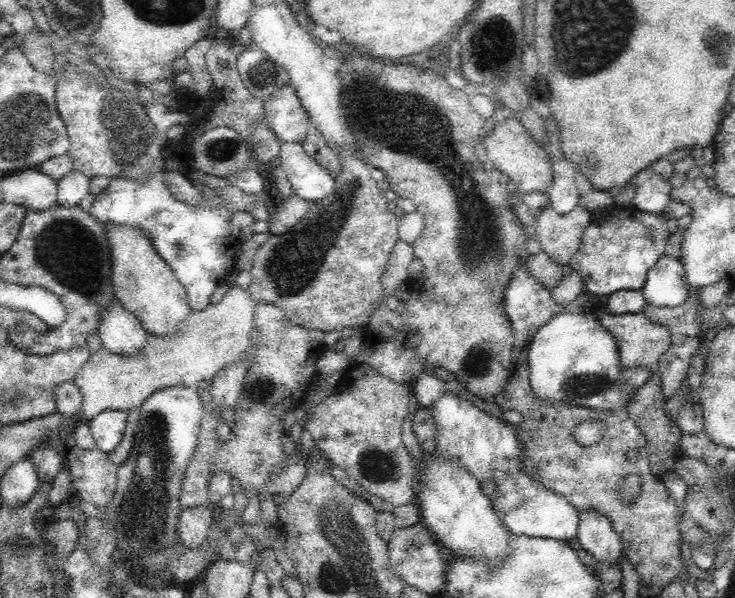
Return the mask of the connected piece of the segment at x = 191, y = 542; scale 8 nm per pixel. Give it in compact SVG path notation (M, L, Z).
M210 503L183 507L178 518L178 541L185 544L188 549L198 549L208 537L212 514L214 514L214 506Z

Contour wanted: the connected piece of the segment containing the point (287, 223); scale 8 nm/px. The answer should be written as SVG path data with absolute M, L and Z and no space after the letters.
M298 196L286 198L282 204L278 206L276 214L270 216L268 221L270 235L286 234L293 226L296 226L302 218L306 217L309 210L310 201L303 200Z

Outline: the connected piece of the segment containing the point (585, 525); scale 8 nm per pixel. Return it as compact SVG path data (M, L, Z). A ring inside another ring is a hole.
M596 511L579 514L577 538L580 548L599 562L619 564L624 558L620 535L614 531L608 517Z

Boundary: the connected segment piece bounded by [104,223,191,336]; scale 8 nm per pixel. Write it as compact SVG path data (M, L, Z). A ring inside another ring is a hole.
M104 224L110 245L110 270L115 298L138 317L144 330L152 336L166 336L178 330L180 322L191 313L186 289L174 271L155 249L141 228L126 224Z

